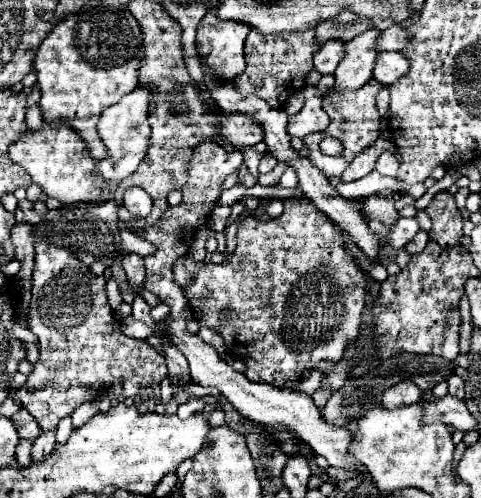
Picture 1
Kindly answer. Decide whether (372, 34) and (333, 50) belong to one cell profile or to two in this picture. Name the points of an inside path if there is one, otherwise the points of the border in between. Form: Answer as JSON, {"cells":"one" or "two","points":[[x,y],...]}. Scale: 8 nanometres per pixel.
{"cells":"two","points":[[334,74],[335,70],[337,69],[337,66],[339,65],[339,62],[341,62],[341,60],[343,59],[345,51],[345,42]]}

